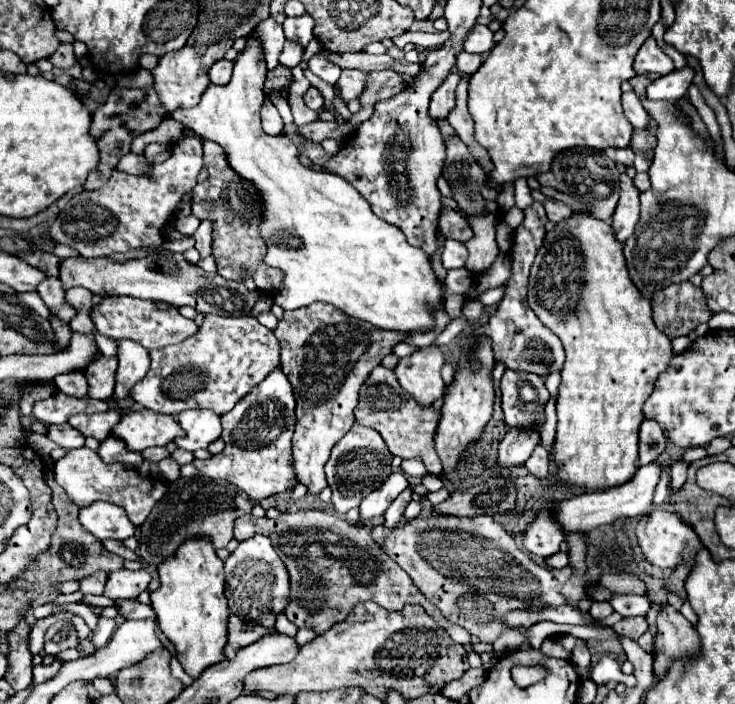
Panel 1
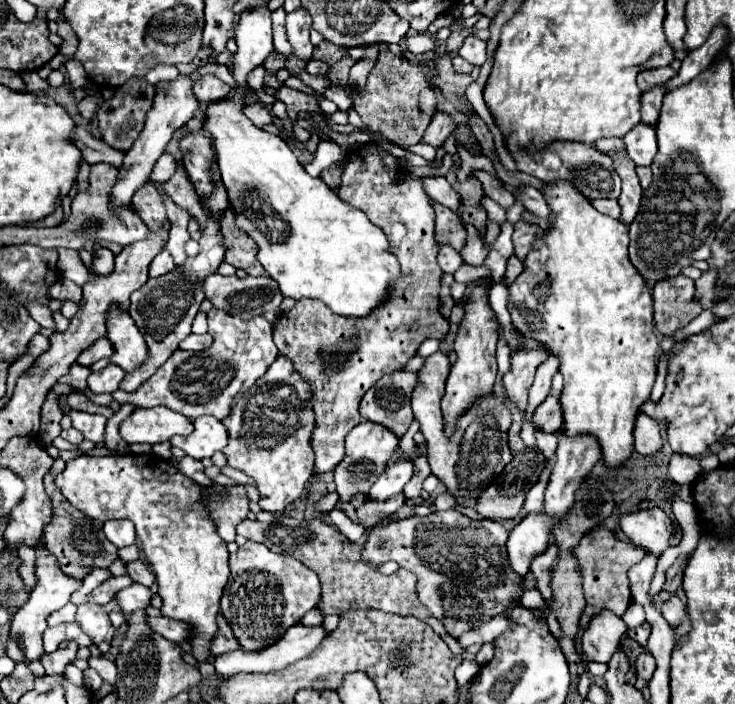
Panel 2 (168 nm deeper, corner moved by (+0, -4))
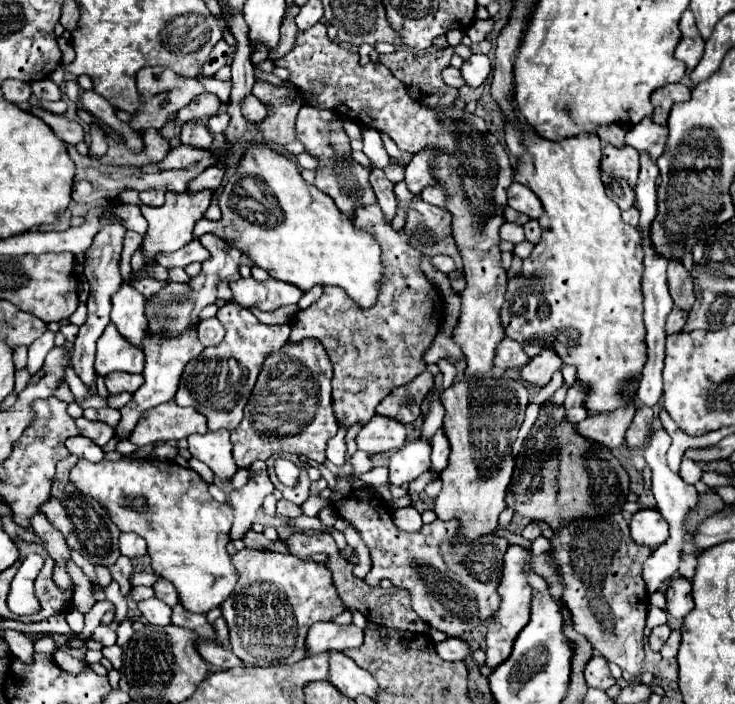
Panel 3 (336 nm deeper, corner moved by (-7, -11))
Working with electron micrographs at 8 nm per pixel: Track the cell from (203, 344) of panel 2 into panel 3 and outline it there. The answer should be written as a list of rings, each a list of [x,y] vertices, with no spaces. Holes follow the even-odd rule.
[[[216,317],[202,320],[197,326],[197,332],[200,342],[205,347],[219,345],[226,333]]]

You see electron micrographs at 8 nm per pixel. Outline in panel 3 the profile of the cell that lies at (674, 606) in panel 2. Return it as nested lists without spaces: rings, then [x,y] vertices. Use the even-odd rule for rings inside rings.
[[[674,578],[666,588],[666,612],[680,620],[686,618],[694,608],[690,592],[692,584],[686,578]]]

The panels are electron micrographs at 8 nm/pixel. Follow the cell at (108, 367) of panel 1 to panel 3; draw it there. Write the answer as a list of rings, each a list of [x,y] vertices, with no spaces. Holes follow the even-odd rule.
[[[112,372],[106,376],[106,388],[110,394],[120,392],[136,392],[142,386],[142,374],[128,374],[128,372]]]

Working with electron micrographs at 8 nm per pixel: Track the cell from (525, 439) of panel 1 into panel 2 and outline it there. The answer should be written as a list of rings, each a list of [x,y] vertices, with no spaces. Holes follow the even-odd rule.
[[[549,395],[535,411],[533,421],[537,425],[541,425],[541,429],[545,433],[555,433],[559,429],[563,429],[563,413],[561,413],[561,405],[559,405],[559,397]]]

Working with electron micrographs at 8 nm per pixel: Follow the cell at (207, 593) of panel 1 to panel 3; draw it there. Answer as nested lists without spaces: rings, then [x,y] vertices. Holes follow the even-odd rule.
[[[80,458],[70,470],[70,482],[76,486],[78,492],[98,500],[120,532],[136,532],[146,540],[152,570],[160,578],[174,584],[178,600],[186,610],[208,614],[230,596],[238,582],[238,572],[230,562],[230,554],[226,552],[234,510],[230,508],[230,504],[218,504],[210,496],[208,484],[194,470],[182,468],[172,460],[102,460],[98,464],[92,464]]]

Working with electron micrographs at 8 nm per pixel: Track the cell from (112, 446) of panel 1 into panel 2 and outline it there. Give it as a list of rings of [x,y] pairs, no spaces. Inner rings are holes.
[[[123,403],[121,409],[107,421],[107,431],[105,431],[105,447],[107,449],[111,449],[111,451],[123,451],[125,453],[127,443],[119,435],[119,425],[121,425],[123,419],[127,419],[127,415],[133,413],[133,409],[135,409],[135,405]]]

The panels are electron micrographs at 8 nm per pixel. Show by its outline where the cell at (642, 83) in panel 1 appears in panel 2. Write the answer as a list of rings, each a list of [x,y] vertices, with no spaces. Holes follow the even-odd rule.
[[[659,87],[643,93],[643,97],[641,97],[641,121],[643,123],[655,127],[655,121],[659,119],[659,109],[661,109],[663,93],[665,91],[659,89]]]

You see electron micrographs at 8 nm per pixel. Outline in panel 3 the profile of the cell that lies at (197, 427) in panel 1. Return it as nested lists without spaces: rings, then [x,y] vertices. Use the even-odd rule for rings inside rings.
[[[228,430],[188,436],[188,450],[194,458],[204,462],[216,476],[232,478],[238,470],[232,458],[232,444]]]

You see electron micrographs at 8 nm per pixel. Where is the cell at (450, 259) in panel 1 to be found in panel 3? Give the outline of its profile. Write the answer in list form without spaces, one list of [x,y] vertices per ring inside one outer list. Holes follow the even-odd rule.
[[[434,256],[434,258],[432,258],[432,266],[434,266],[436,270],[444,272],[446,276],[450,276],[452,272],[456,272],[456,264],[454,264],[454,260],[452,260],[450,256]]]

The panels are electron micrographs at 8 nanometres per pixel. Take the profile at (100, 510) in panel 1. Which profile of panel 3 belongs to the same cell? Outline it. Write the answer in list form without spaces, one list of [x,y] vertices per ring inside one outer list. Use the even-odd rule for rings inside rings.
[[[120,534],[120,552],[128,558],[140,558],[146,554],[146,542],[138,534]]]

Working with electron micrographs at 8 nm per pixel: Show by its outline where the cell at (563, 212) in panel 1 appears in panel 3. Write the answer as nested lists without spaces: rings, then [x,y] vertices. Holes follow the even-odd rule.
[[[512,182],[510,188],[508,188],[508,206],[522,212],[522,214],[528,214],[530,218],[538,218],[544,214],[544,208],[538,200],[538,196],[524,184],[520,182]]]

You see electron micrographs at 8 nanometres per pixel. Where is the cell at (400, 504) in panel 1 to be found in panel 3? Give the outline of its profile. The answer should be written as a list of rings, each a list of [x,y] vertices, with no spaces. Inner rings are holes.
[[[442,430],[436,432],[432,438],[432,474],[440,474],[448,466],[448,454],[450,454],[450,444],[446,436],[442,436]]]

